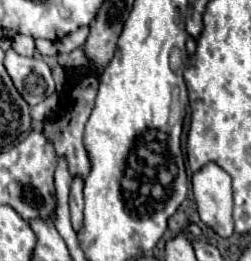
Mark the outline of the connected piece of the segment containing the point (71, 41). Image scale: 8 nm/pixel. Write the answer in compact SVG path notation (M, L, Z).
M80 27L78 31L74 31L74 33L66 35L64 39L56 41L56 47L58 47L58 51L60 51L60 53L70 53L70 51L74 51L74 49L82 47L88 35L89 27Z

